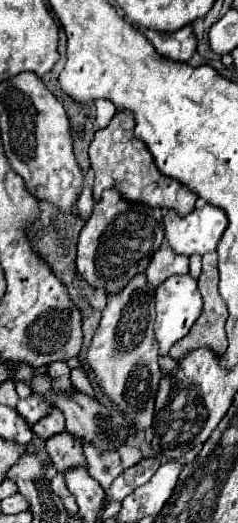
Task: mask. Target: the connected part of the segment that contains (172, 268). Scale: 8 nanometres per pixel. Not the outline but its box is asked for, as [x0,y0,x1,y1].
[147,242,189,288]

